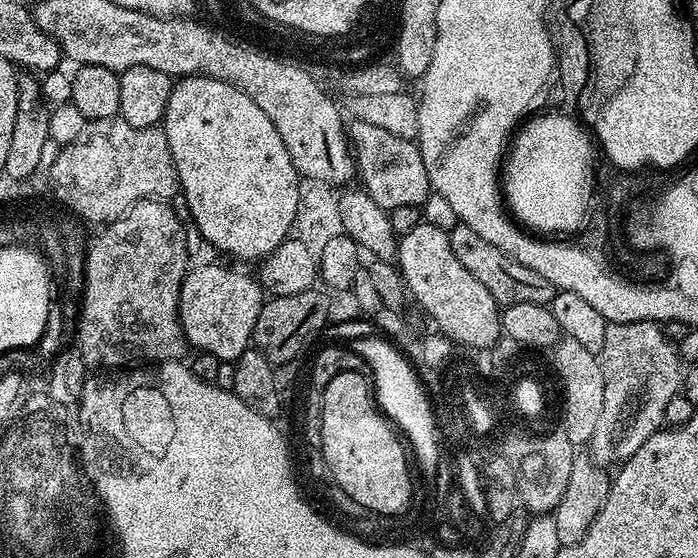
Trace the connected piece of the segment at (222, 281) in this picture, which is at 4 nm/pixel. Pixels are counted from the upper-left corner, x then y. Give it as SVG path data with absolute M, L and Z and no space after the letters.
M220 264L189 267L180 291L180 321L184 336L193 349L209 352L220 360L235 362L252 344L254 322L266 293L255 279L244 272L223 268Z

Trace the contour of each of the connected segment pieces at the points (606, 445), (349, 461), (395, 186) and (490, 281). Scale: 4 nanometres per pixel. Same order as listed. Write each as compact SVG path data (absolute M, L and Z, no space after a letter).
M657 321L609 323L606 342L598 354L602 370L602 418L590 441L590 459L608 470L625 464L664 424L666 402L682 388L682 361L677 345Z
M364 372L338 374L338 378L326 386L320 418L321 450L331 483L354 498L359 506L379 515L407 513L412 498L408 473L410 456L404 453L405 445L397 429L385 419L377 405L373 381Z
M353 119L346 128L348 144L354 153L359 183L364 191L378 202L378 206L389 210L398 206L422 206L431 194L430 174L426 174L426 162L422 162L420 146L415 140L398 138L382 126Z
M458 223L454 225L451 232L448 233L450 250L454 250L454 258L490 290L490 294L496 299L497 304L507 306L514 302L538 302L539 304L551 305L552 299L556 296L557 289L542 274L535 270L530 270L530 266L522 266L514 258L510 258L498 246L491 242L486 242L486 238L479 236L475 230L470 230L470 226Z

